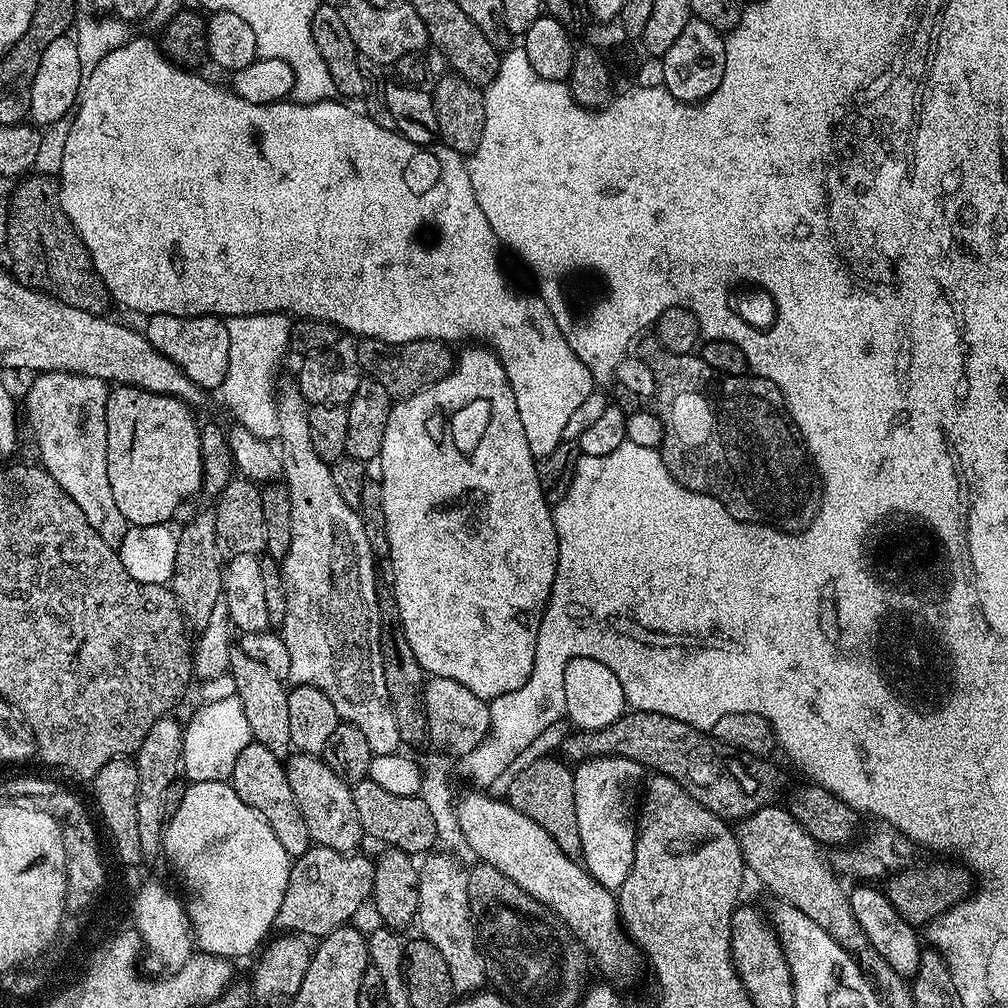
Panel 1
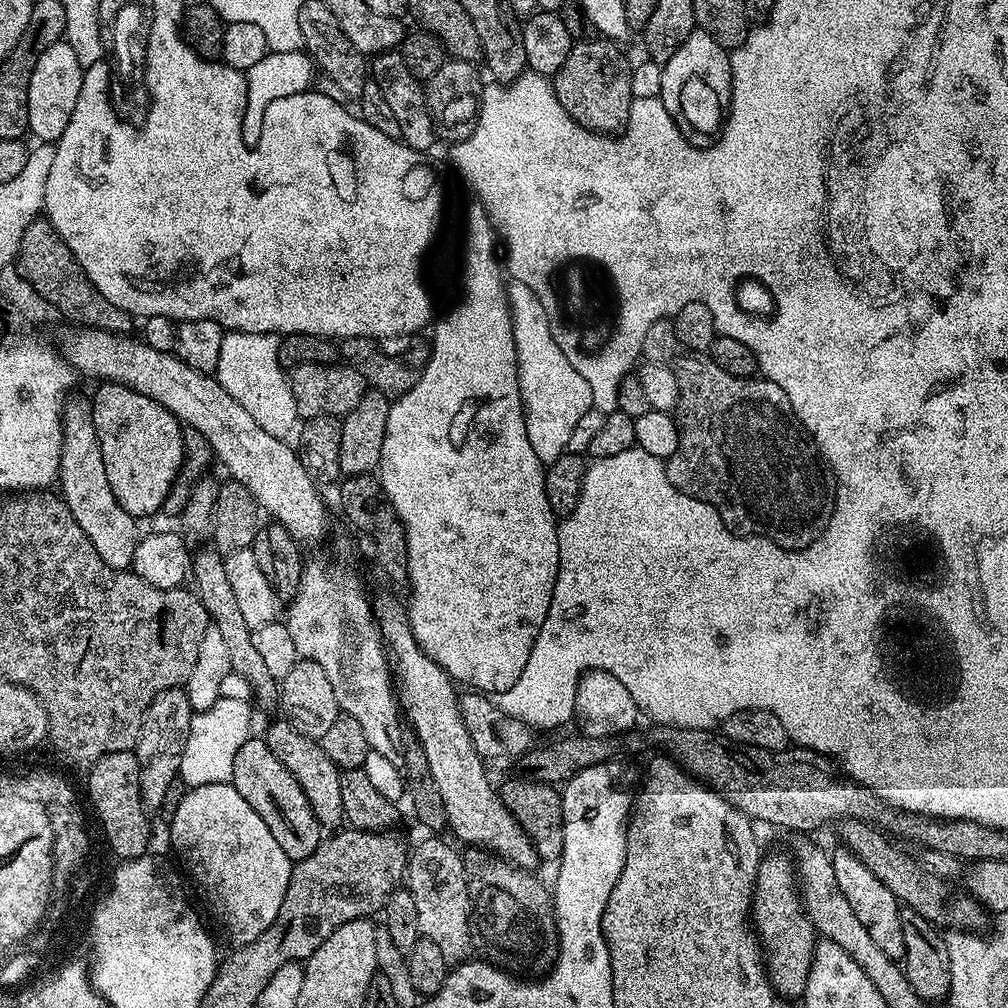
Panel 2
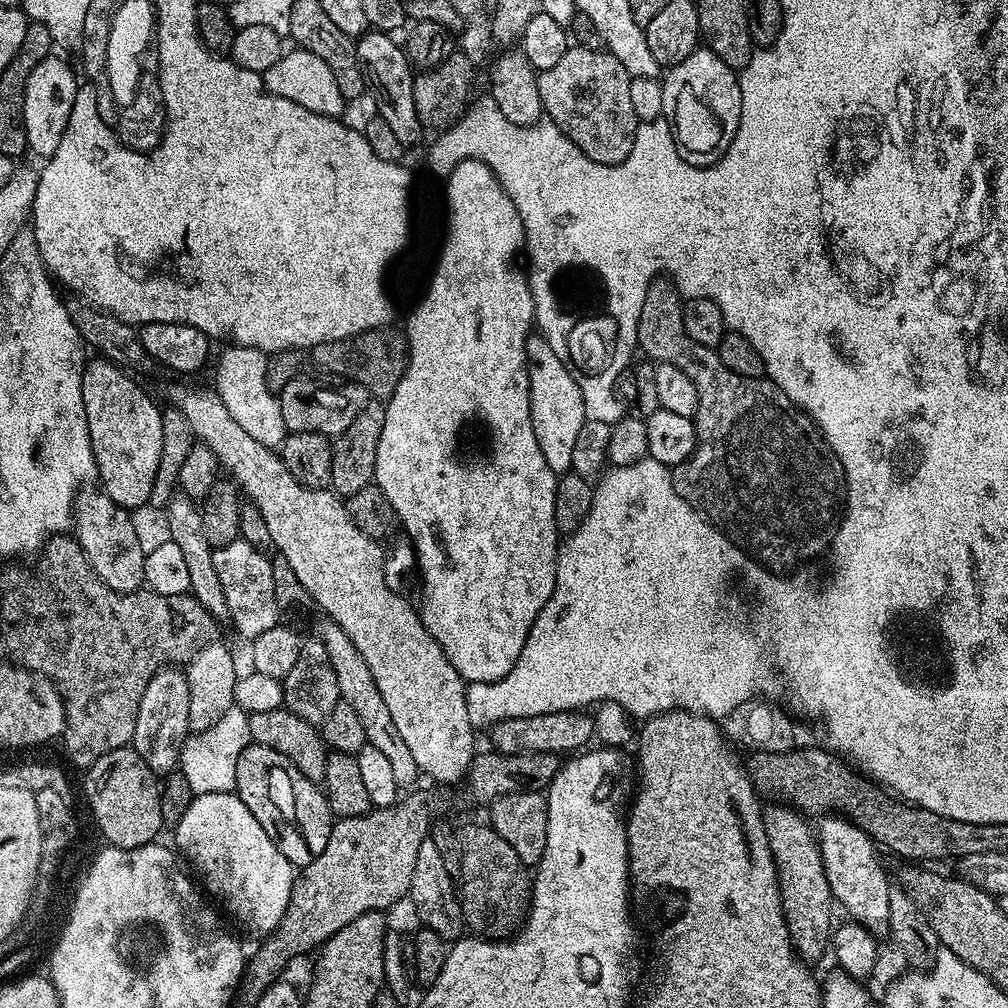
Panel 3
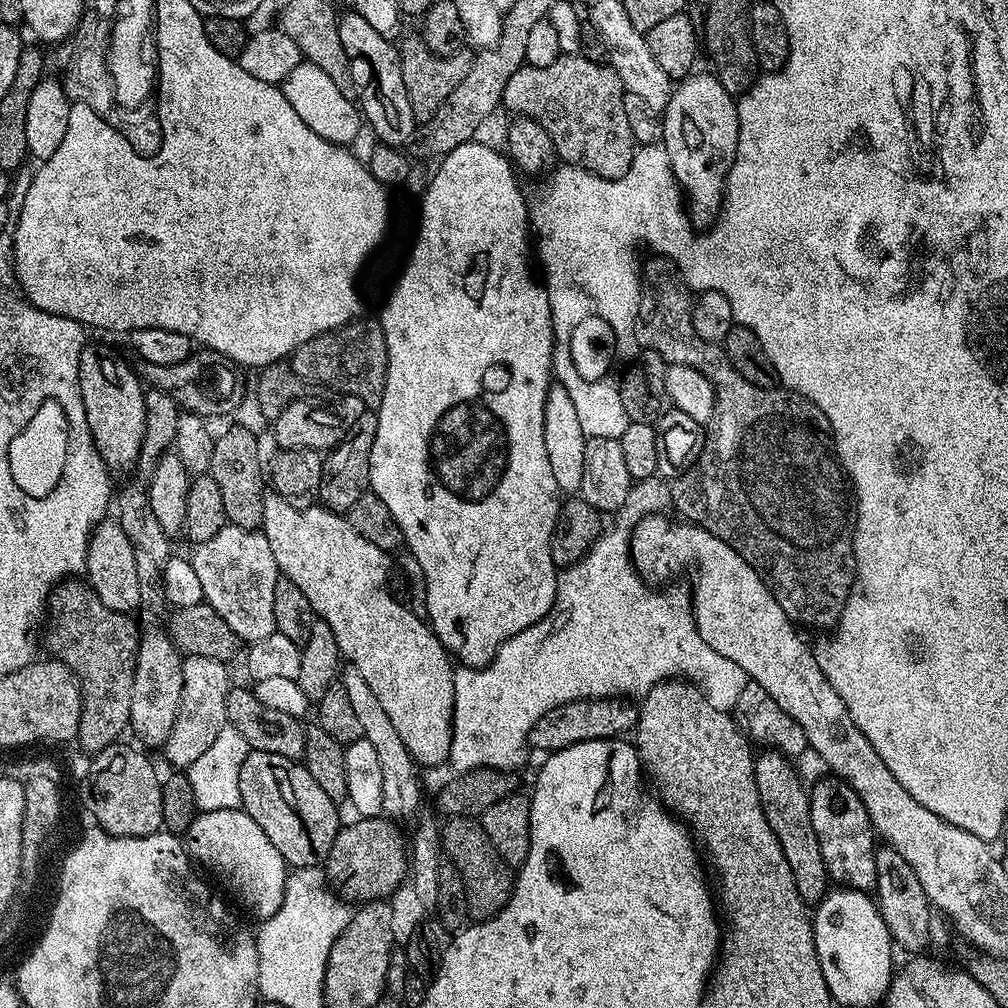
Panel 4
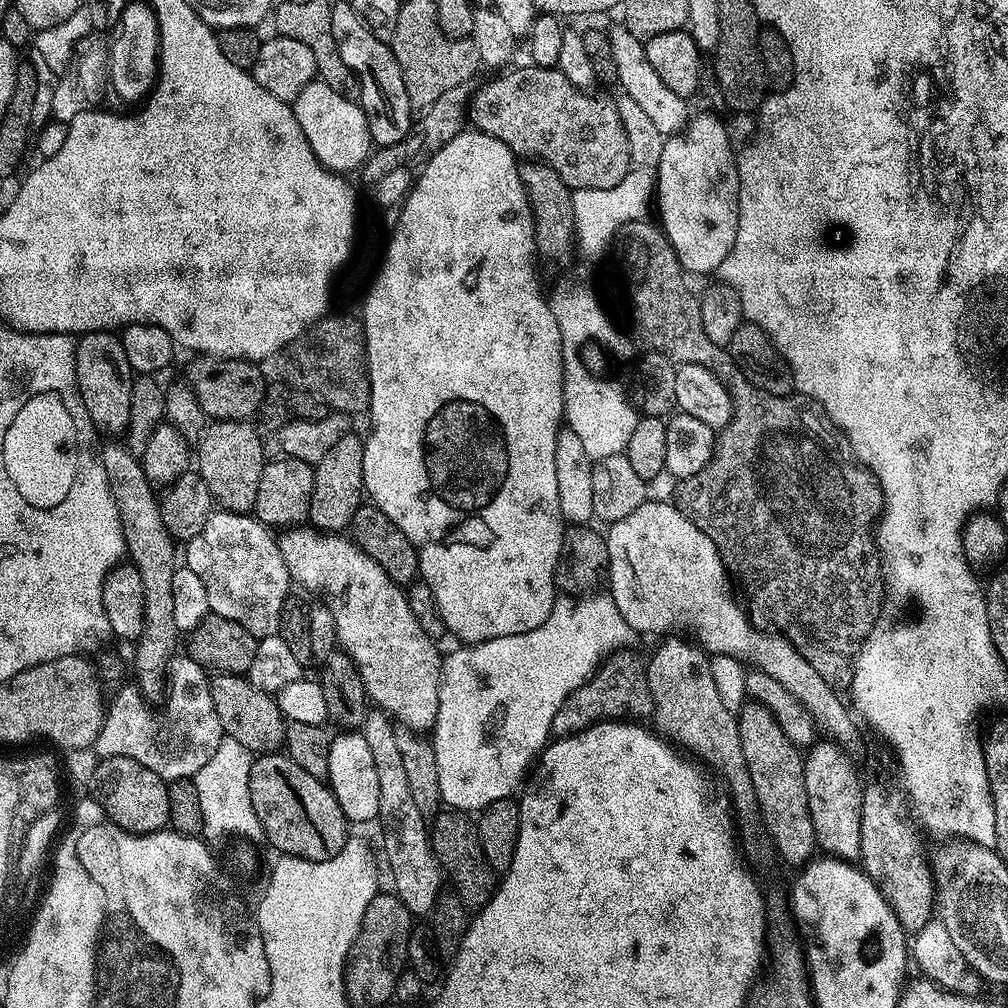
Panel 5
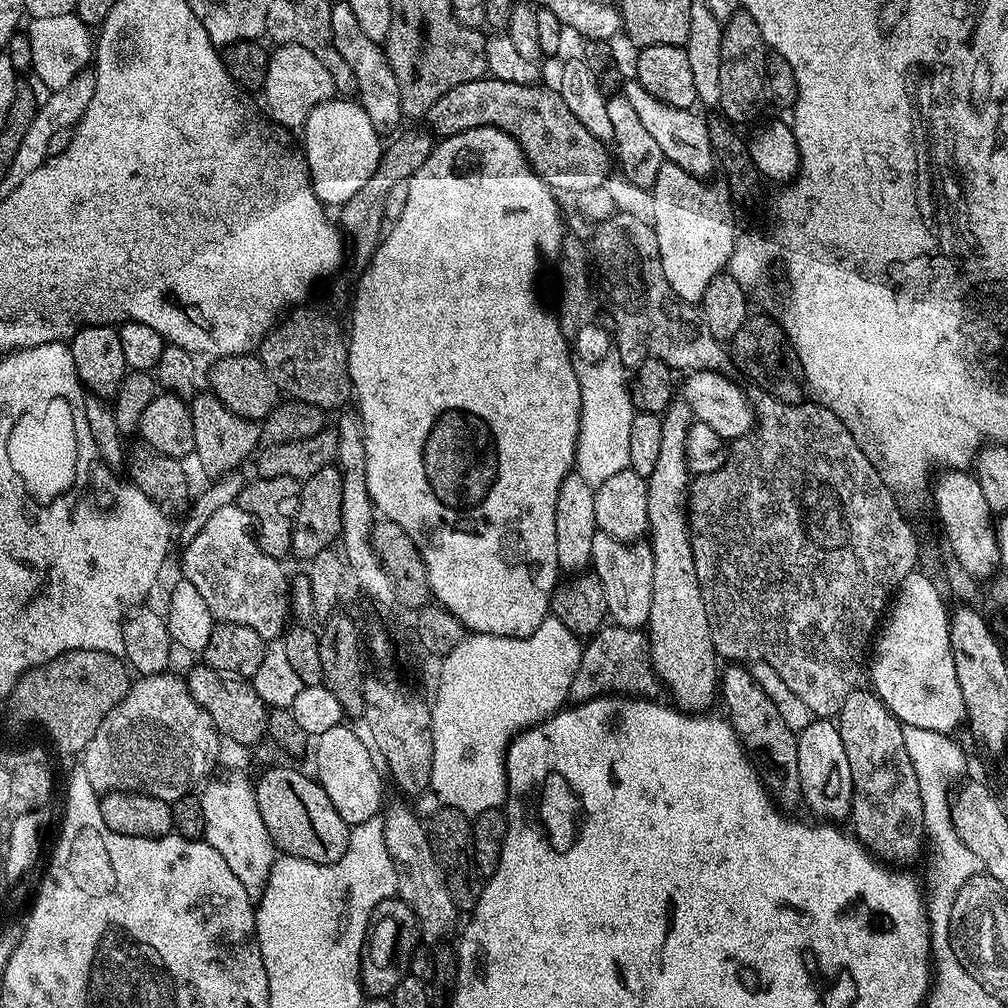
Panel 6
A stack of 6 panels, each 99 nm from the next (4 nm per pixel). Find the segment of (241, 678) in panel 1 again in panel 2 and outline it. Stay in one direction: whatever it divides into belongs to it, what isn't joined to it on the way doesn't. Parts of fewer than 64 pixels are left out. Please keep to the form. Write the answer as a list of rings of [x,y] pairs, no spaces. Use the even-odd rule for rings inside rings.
[[[207,547],[197,556],[195,553],[190,560],[190,578],[196,582],[194,591],[202,606],[206,606],[209,621],[222,633],[222,638],[226,642],[226,651],[230,653],[232,671],[242,674],[242,678],[250,682],[255,703],[268,708],[280,699],[278,681],[274,678],[274,674],[270,674],[270,670],[254,646],[252,629],[246,626],[246,618],[242,618],[242,609],[239,608],[234,590],[230,586],[230,578],[226,578],[224,556],[217,552],[215,547]]]

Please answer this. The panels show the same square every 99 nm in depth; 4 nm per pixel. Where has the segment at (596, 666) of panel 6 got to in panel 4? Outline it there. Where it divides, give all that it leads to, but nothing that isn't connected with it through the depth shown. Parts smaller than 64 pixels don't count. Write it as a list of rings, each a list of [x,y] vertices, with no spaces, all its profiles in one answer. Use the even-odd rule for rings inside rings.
[[[593,698],[566,702],[538,718],[530,733],[530,744],[531,747],[544,752],[543,754],[551,754],[558,750],[566,750],[578,742],[620,738],[635,729],[639,716],[639,707],[628,698]]]

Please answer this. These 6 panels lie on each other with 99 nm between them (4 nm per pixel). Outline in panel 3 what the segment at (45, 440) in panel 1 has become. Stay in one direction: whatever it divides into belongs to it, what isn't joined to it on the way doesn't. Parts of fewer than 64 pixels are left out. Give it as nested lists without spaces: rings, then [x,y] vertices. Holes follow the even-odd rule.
[[[88,486],[76,494],[75,539],[80,541],[86,558],[96,571],[96,577],[115,592],[139,592],[144,584],[146,544],[140,541],[136,524],[128,516],[131,516],[129,509],[119,508],[99,487]]]

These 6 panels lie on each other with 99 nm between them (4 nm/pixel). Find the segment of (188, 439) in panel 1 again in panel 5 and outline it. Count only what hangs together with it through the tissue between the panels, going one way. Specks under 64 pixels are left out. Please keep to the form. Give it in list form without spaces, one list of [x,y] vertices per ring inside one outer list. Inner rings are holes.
[[[115,331],[85,332],[76,342],[76,381],[82,394],[82,402],[86,406],[86,414],[92,419],[93,429],[97,433],[105,432],[108,438],[116,438],[127,433],[130,422],[130,390],[133,375],[130,362],[126,362],[126,350],[122,350],[122,342]]]

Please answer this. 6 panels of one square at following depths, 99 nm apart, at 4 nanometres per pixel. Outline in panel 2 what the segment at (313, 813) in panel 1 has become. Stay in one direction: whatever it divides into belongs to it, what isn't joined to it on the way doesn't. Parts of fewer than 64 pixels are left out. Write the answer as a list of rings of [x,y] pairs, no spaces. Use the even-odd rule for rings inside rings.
[[[279,718],[268,728],[266,739],[270,750],[294,774],[294,782],[302,786],[302,794],[306,794],[306,802],[314,810],[316,820],[321,826],[328,830],[336,830],[345,823],[344,807],[342,806],[342,782],[340,781],[341,769],[326,755],[326,750],[318,740],[311,740],[294,730],[294,726],[289,724],[287,719]]]

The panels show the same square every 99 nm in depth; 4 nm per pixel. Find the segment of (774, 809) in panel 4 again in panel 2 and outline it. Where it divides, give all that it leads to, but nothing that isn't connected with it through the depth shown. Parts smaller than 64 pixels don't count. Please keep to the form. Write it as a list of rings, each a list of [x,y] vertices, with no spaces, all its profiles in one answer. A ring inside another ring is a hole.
[[[767,851],[761,855],[756,891],[752,894],[750,924],[762,949],[762,959],[772,988],[789,1002],[799,1001],[806,990],[806,978],[812,965],[812,949],[818,933],[804,910],[798,873],[789,853]]]

